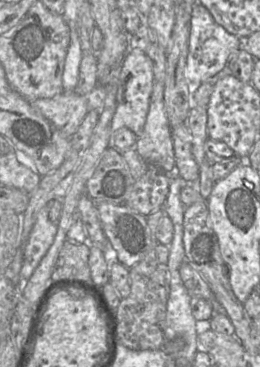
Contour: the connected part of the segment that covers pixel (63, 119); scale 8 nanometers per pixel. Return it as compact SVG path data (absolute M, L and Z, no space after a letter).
M98 86L88 95L79 95L75 91L63 92L30 103L35 111L39 111L65 137L70 138L90 110L102 109L103 99L103 88Z

